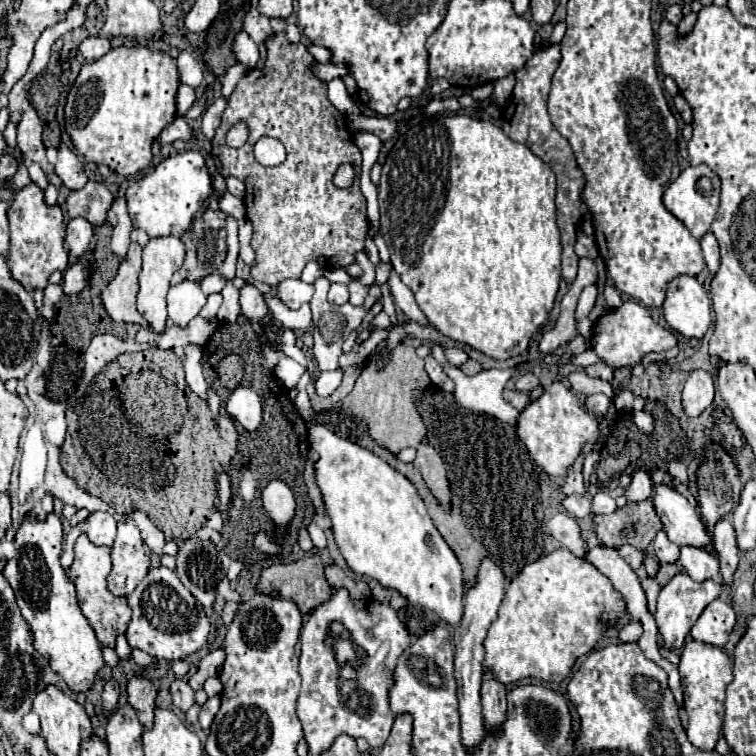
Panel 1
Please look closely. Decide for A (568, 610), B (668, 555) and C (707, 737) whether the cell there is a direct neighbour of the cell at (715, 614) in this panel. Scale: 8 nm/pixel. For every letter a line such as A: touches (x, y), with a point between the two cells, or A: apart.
A: apart
B: apart
C: touches (705, 643)

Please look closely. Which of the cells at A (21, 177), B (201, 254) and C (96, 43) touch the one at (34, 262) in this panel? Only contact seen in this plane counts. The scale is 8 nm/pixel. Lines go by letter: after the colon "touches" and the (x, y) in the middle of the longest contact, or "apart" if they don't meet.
A: touches (24, 186)
B: apart
C: apart

